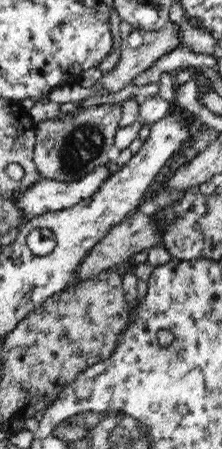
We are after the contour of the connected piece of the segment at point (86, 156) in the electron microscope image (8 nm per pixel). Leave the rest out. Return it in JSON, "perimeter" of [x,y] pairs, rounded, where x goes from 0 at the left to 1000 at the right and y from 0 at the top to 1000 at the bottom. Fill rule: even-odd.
{"perimeter":[[[554,225],[545,229],[486,229],[477,234],[441,234],[405,238],[401,243],[378,243],[378,247],[360,247],[333,258],[297,258],[261,267],[198,267],[167,276],[158,292],[162,318],[153,323],[149,352],[153,367],[162,370],[162,374],[171,374],[171,383],[180,383],[180,399],[252,401],[288,408],[315,408],[329,403],[365,401],[383,390],[414,385],[437,372],[477,370],[477,363],[491,359],[486,345],[477,341],[495,336],[495,330],[509,325],[514,318],[514,305],[523,301],[523,294],[545,285],[536,281],[536,269],[554,249],[550,243],[559,243],[559,229],[568,229],[568,225]]]}

